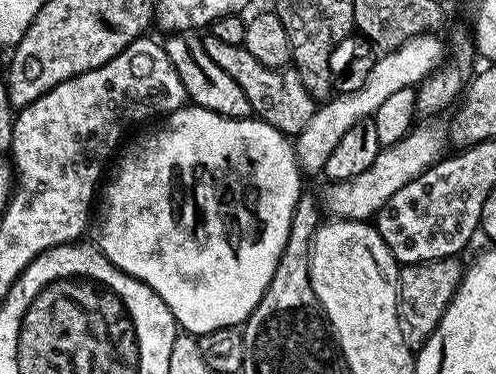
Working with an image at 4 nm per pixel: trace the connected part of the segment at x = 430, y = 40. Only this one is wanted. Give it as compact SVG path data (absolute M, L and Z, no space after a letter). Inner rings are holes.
M436 33L414 36L396 51L383 52L379 56L381 59L377 58L373 62L370 73L366 77L366 85L362 85L362 89L354 89L354 93L345 95L337 94L321 102L317 106L314 117L310 117L306 129L302 129L302 133L294 139L296 158L300 161L301 172L323 172L326 157L334 153L334 145L342 141L342 137L351 127L358 125L358 121L371 119L378 105L382 105L382 101L386 101L386 97L392 96L397 89L416 87L427 75L431 75L437 67L441 66L446 59L446 43L445 40L443 43L440 37Z

